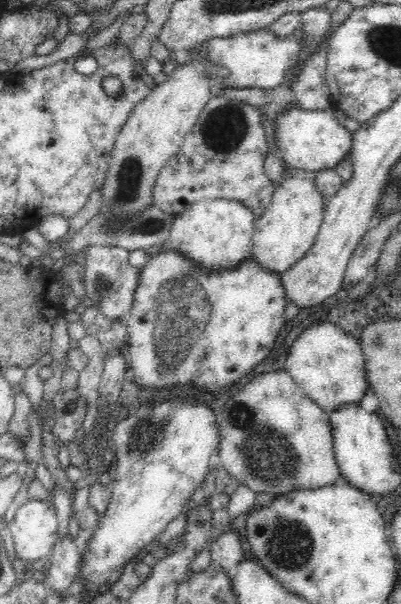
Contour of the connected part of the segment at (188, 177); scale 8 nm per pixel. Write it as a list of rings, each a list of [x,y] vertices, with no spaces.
[[[213,95],[200,112],[192,131],[186,134],[178,153],[168,159],[164,167],[161,167],[152,189],[152,205],[165,214],[175,215],[183,212],[196,201],[234,199],[246,205],[258,218],[270,205],[276,186],[262,168],[267,154],[268,145],[266,145],[259,106]]]

